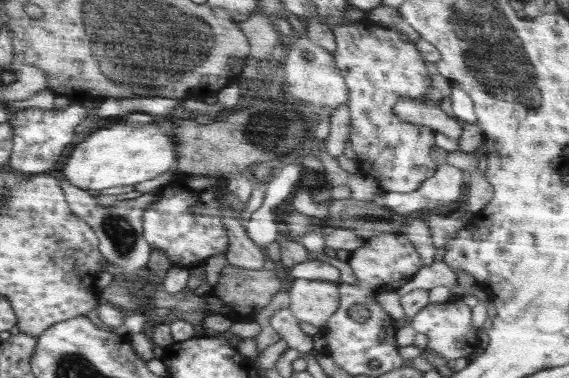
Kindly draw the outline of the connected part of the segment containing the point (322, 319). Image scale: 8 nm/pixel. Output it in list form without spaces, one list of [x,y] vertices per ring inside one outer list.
[[[296,278],[288,290],[293,317],[317,329],[322,329],[340,306],[338,284],[335,282]]]

